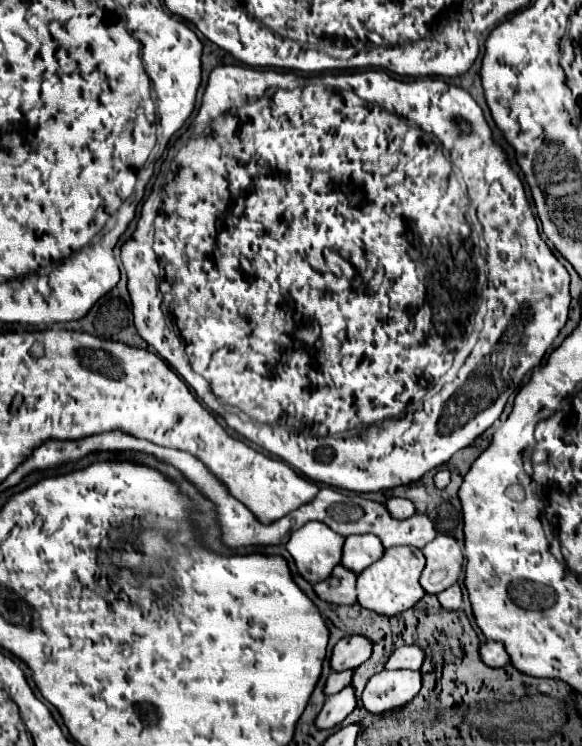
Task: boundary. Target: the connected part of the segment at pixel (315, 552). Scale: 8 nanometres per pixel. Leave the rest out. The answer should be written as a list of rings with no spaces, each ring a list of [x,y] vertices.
[[[310,521],[296,529],[286,543],[294,563],[304,579],[310,583],[330,577],[332,569],[340,563],[344,537],[334,533],[322,521]]]

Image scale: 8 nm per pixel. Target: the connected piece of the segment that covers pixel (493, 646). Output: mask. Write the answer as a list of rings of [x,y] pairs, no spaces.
[[[486,641],[482,645],[482,661],[490,667],[504,667],[510,663],[510,655],[504,649],[504,643]]]

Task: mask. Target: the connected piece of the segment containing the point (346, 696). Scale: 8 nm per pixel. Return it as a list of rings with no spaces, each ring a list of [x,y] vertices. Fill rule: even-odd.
[[[348,685],[340,693],[334,693],[326,699],[326,703],[316,719],[316,725],[320,729],[332,729],[332,727],[340,725],[354,709],[356,709],[356,693],[354,693],[354,687]]]

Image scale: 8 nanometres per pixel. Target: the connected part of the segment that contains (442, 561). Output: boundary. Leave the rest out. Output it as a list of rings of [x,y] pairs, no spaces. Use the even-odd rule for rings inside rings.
[[[438,533],[436,539],[422,549],[422,553],[426,557],[426,569],[422,571],[420,585],[426,593],[436,595],[458,581],[464,563],[464,553],[456,537]]]

